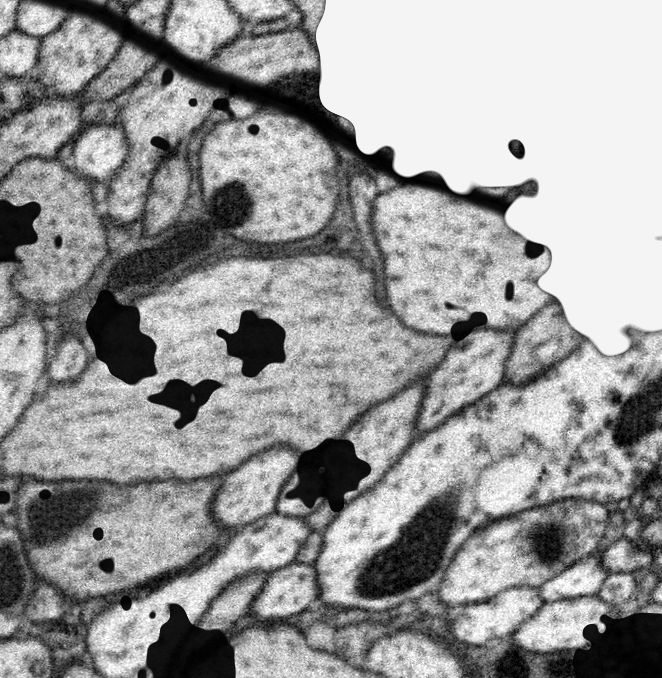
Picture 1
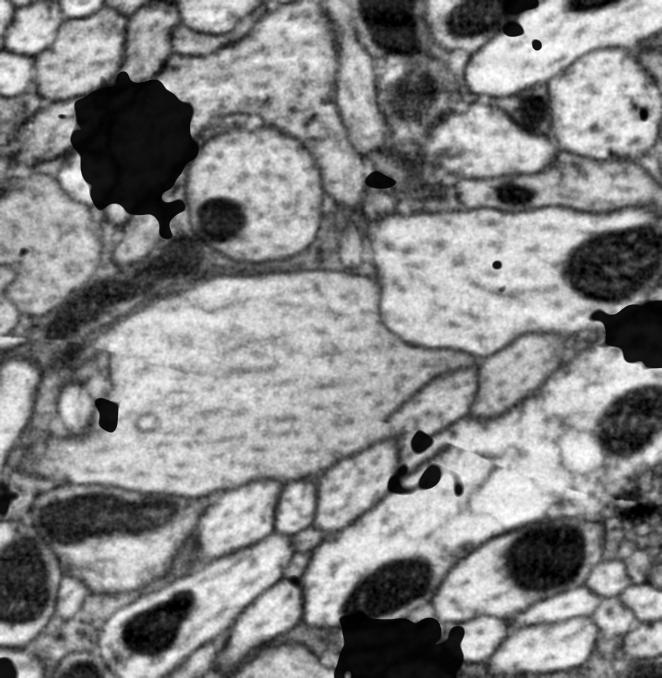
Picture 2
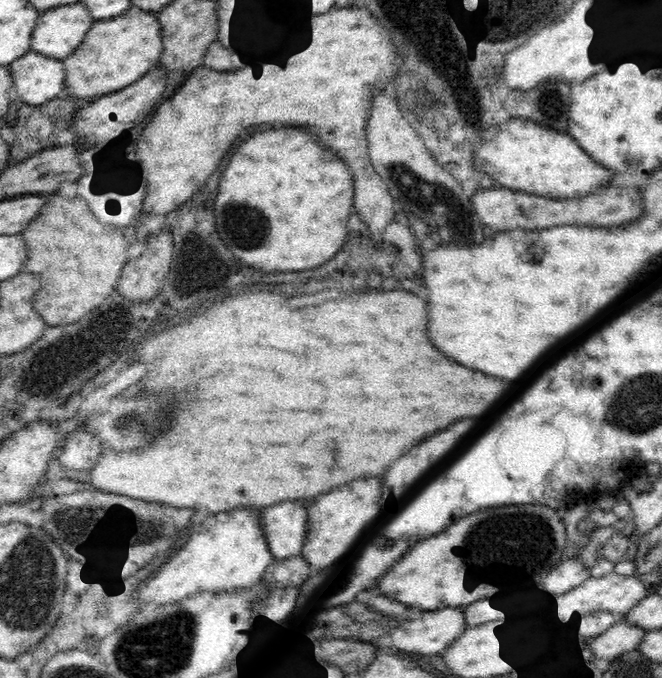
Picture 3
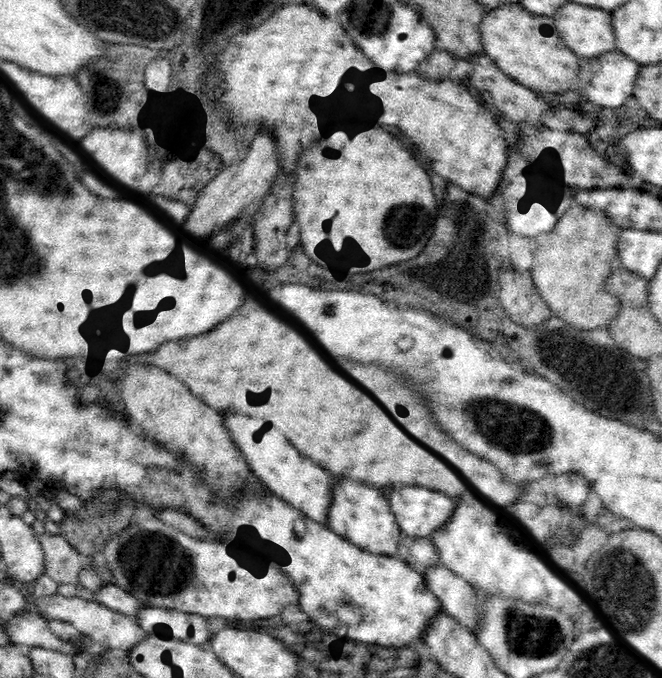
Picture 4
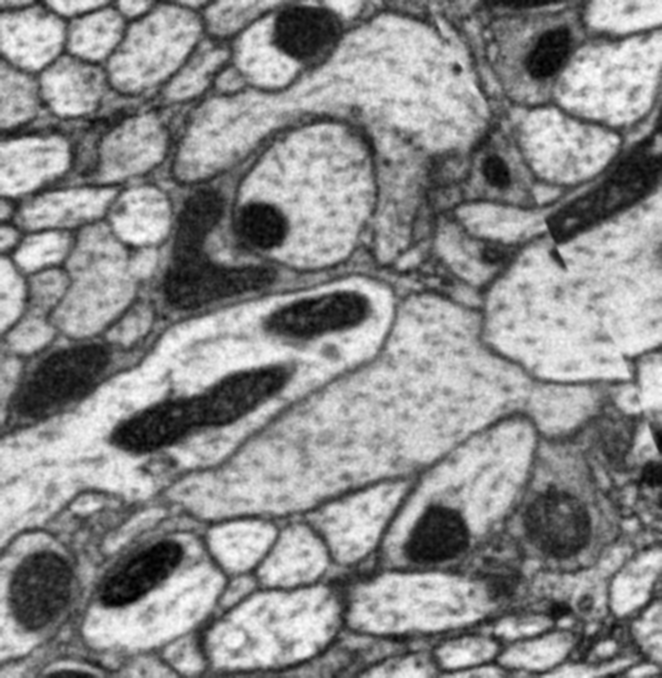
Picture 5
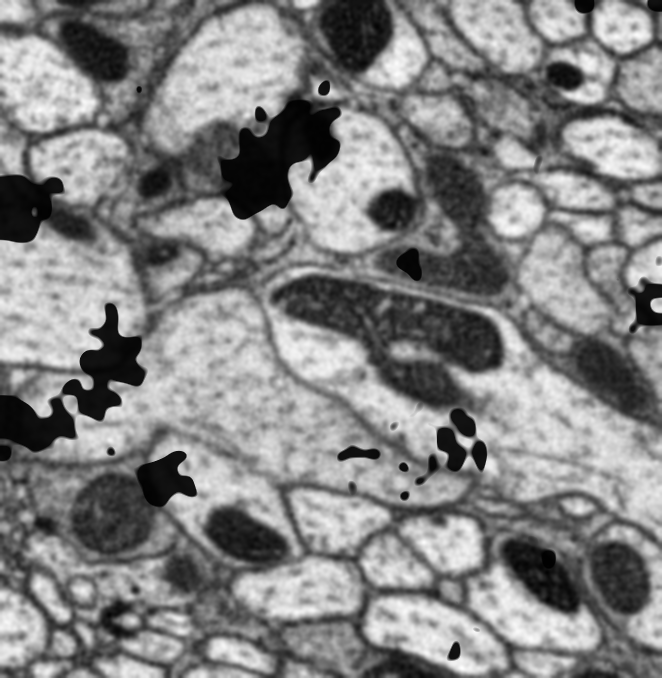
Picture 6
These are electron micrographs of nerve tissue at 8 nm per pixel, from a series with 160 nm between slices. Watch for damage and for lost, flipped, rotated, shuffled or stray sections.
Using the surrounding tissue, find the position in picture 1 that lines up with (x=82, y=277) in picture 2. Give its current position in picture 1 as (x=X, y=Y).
(x=98, y=269)

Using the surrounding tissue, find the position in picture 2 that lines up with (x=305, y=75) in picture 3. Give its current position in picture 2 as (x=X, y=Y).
(x=287, y=65)

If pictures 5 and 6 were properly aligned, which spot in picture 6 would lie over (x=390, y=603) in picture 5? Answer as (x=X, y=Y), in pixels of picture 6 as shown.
(x=278, y=591)

